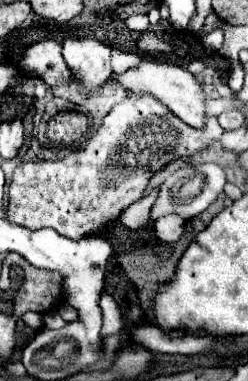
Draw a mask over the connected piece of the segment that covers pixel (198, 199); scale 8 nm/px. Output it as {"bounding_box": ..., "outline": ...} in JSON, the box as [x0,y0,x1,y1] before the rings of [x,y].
{"bounding_box":[150,164,226,220],"outline":[[[190,164],[190,166],[178,168],[172,176],[168,176],[162,182],[160,198],[152,206],[150,218],[158,220],[164,214],[180,214],[182,218],[190,220],[190,218],[198,216],[200,212],[204,212],[218,198],[218,194],[224,190],[224,184],[226,184],[226,174],[218,164],[202,164],[202,166]]]}

